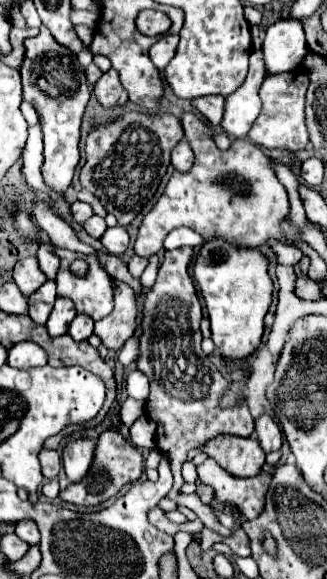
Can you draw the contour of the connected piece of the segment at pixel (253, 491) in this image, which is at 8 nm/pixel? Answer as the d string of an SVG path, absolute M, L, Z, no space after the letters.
M207 459L197 466L197 474L202 483L215 490L215 500L237 504L243 510L243 520L257 518L257 514L263 510L263 498L271 476L267 472L261 472L255 478L235 478L227 474L215 460Z

